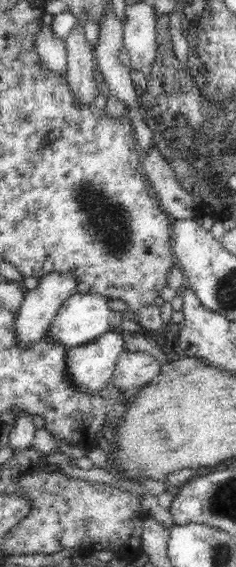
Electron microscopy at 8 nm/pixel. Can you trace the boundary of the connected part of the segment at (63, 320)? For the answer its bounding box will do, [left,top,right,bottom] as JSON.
[48,293,112,347]

